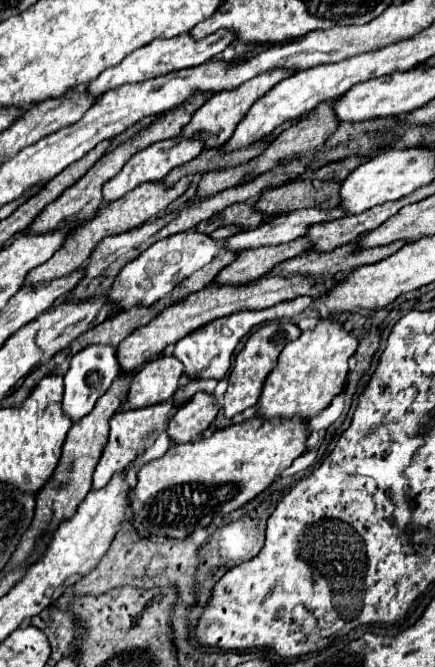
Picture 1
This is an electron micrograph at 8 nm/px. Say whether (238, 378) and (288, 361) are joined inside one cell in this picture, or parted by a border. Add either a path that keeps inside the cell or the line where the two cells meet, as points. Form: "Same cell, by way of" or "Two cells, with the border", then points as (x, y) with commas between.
Two cells, with the border (257, 404), (269, 373), (277, 366), (281, 351), (283, 351), (285, 345), (297, 339), (302, 332)

